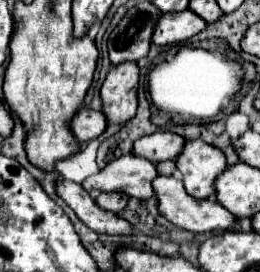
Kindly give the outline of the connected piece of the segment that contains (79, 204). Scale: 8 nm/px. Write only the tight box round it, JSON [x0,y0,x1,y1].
[56,180,132,236]

